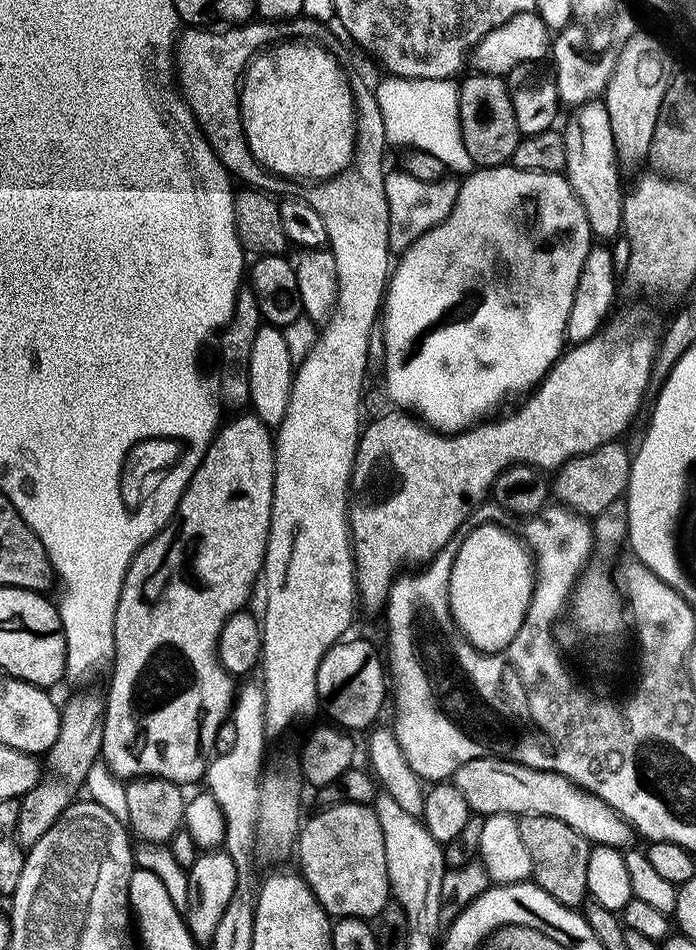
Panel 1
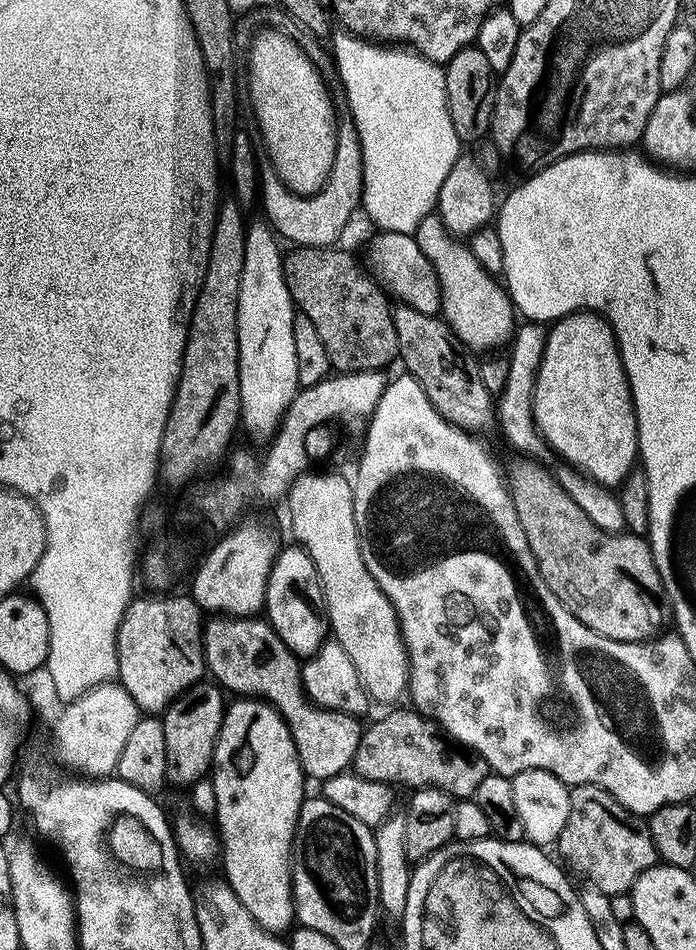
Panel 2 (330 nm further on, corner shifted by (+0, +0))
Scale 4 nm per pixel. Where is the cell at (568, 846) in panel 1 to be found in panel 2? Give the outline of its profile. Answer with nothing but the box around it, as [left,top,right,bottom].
[559,784,658,897]

